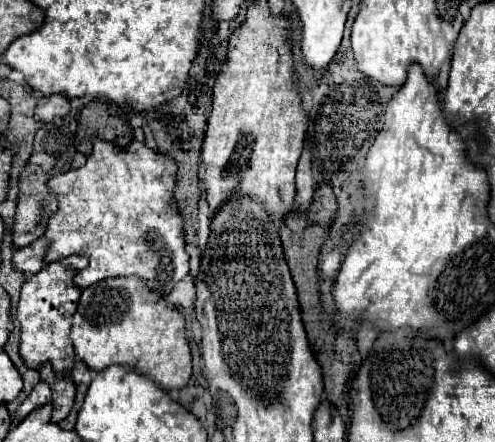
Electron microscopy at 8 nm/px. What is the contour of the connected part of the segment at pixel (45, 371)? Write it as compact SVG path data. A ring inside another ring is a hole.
M44 364L40 368L40 380L48 382L50 390L52 390L52 422L60 422L68 416L68 412L72 410L74 404L74 396L76 396L76 386L70 378L56 378L52 374L50 364Z

